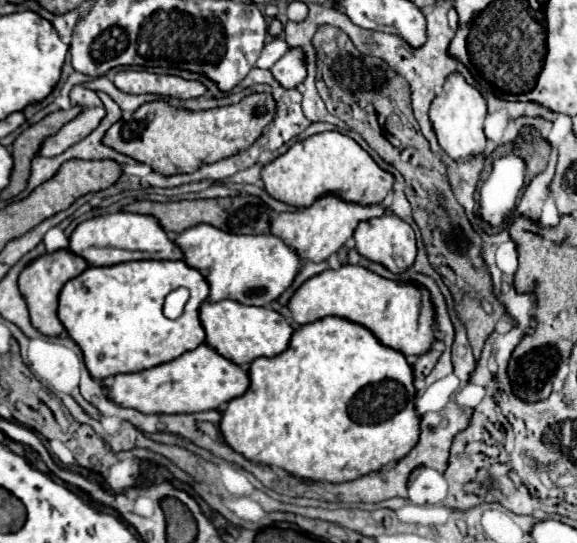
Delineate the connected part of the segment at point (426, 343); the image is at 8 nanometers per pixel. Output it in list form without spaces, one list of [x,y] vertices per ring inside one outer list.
[[[342,265],[340,269],[328,269],[314,275],[294,293],[288,307],[298,325],[314,323],[328,315],[360,323],[368,327],[380,343],[404,353],[406,357],[428,353],[436,341],[436,309],[432,315],[430,309],[422,315],[422,289],[414,283],[384,279],[360,265]]]

